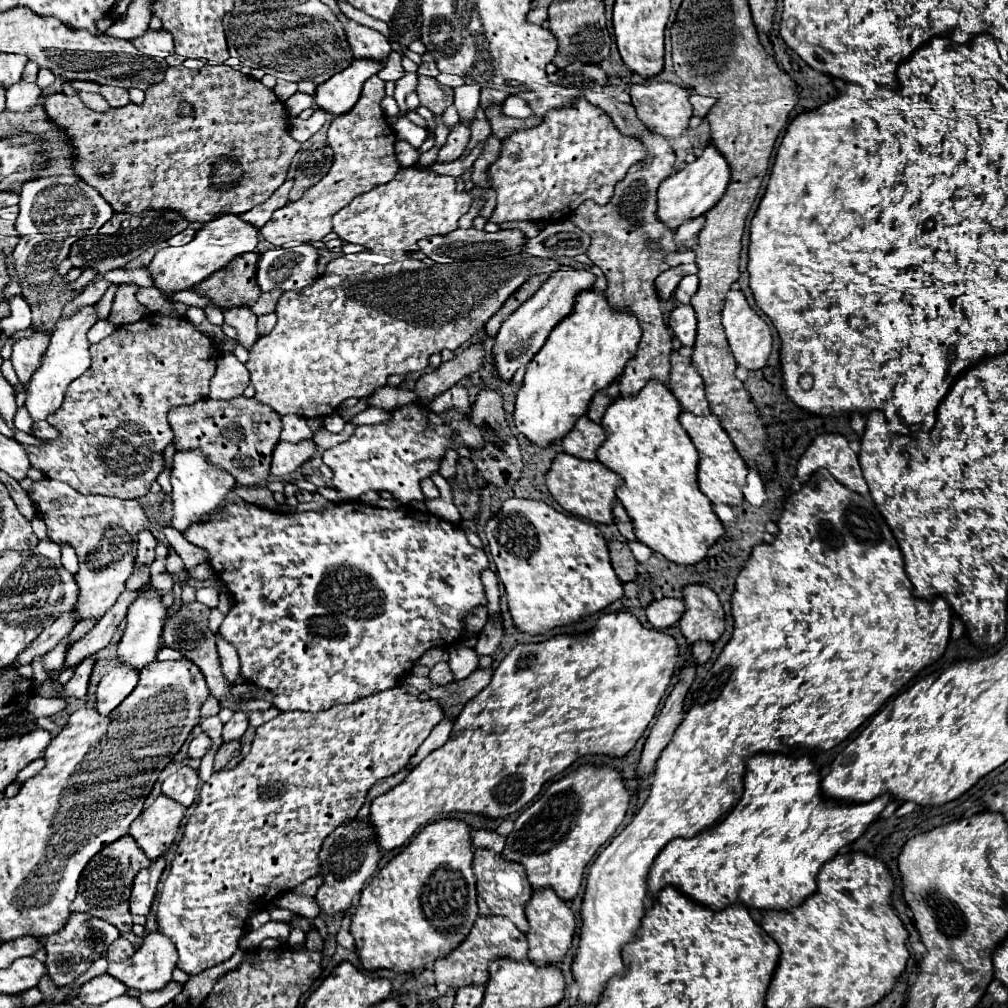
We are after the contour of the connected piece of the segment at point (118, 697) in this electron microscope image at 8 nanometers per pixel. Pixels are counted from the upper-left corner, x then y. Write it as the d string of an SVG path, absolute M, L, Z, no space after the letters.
M117 666L111 672L107 672L99 686L97 686L97 700L95 710L103 716L113 712L137 686L139 682L139 670L129 666Z

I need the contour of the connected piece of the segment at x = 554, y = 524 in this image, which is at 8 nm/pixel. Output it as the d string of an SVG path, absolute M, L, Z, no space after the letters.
M507 498L501 504L499 512L487 520L485 536L493 562L497 566L497 574L507 592L511 618L521 632L545 634L555 626L565 626L581 620L583 616L595 614L623 596L621 582L609 562L607 542L591 522L557 512L555 508L539 500Z

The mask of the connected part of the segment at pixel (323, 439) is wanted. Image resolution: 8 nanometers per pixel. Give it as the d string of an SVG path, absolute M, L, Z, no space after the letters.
M347 422L345 428L343 428L343 432L331 433L328 432L322 424L320 430L313 432L313 442L315 442L319 448L327 450L327 448L333 448L333 446L337 446L337 444L348 440L353 435L353 432L355 432L355 428L357 428L357 426L355 426L353 422Z

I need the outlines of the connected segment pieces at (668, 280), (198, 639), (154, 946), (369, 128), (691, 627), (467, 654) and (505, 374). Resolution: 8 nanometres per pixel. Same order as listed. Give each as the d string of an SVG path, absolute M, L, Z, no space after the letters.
M681 264L681 266L675 266L675 268L669 268L667 272L663 272L657 280L655 280L655 288L659 292L659 296L663 300L667 300L669 296L673 296L679 280L683 276L689 276L689 274L697 274L697 264Z
M191 602L191 604L183 604L179 612L171 614L167 620L165 620L165 626L163 626L163 644L165 646L175 646L177 650L183 652L185 658L189 658L191 662L195 662L201 672L205 674L205 682L211 690L211 696L215 696L217 700L223 700L231 694L233 686L225 680L223 672L221 672L221 662L219 662L219 654L217 654L217 646L215 646L215 634L209 630L209 614L211 614L211 608L201 604L201 602Z
M155 930L145 934L143 944L135 950L135 954L119 964L109 964L107 974L115 976L129 988L137 988L141 992L159 990L167 982L171 982L171 970L177 964L177 952L171 944L169 936Z
M371 76L363 84L363 92L359 102L351 112L333 118L327 130L327 144L335 152L333 166L329 174L319 180L315 186L307 188L305 194L297 202L287 202L283 208L275 210L271 220L261 228L261 236L275 248L283 246L285 242L303 242L311 244L323 240L331 232L331 216L345 208L355 196L369 192L375 186L387 184L399 170L399 162L393 152L395 142L377 142L377 136L391 134L391 124L383 116L381 98L385 96L385 84L377 76Z
M687 586L683 590L685 614L679 628L689 644L697 640L715 642L725 630L725 614L717 594L707 586Z
M463 644L453 646L451 654L449 654L449 666L455 666L455 680L467 678L479 666L475 650L467 648Z
M587 270L553 272L547 278L547 282L501 324L501 328L495 336L495 344L493 344L493 366L495 366L499 380L509 382L521 366L527 366L533 360L533 356L545 344L551 328L559 320L563 320L563 316L567 316L571 312L577 292L581 292L585 288L593 288L593 282L595 282L595 276Z

